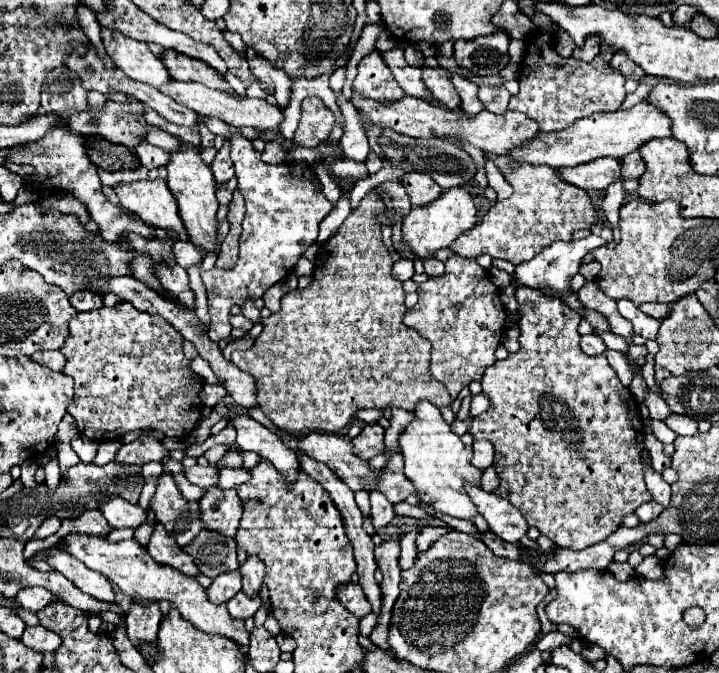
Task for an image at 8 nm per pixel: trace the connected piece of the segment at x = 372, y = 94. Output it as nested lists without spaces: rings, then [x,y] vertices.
[[[379,51],[369,53],[357,65],[357,77],[353,79],[353,93],[365,99],[379,99],[381,103],[391,103],[403,99],[405,91],[393,79],[391,71],[383,63]]]

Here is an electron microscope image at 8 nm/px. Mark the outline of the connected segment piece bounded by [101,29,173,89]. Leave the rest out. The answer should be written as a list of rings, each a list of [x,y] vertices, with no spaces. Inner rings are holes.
[[[103,29],[101,31],[107,55],[113,59],[113,63],[131,79],[141,81],[145,85],[151,85],[155,89],[165,87],[167,83],[173,83],[167,67],[161,59],[157,59],[147,43],[139,43],[135,39],[127,39],[119,31]]]

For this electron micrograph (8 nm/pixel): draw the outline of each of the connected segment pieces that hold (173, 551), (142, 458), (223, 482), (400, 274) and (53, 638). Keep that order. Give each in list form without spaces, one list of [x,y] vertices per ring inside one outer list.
[[[157,523],[155,529],[153,529],[153,535],[151,535],[151,541],[147,545],[147,551],[149,555],[157,561],[157,563],[163,563],[163,565],[171,565],[175,569],[179,569],[181,573],[185,575],[191,575],[191,577],[197,577],[199,575],[199,569],[197,565],[193,563],[193,559],[183,553],[183,549],[167,535],[167,531],[163,531],[163,527]]]
[[[139,437],[133,443],[123,443],[113,461],[145,465],[149,461],[163,461],[167,457],[167,449],[155,437]]]
[[[223,467],[219,469],[219,489],[233,489],[241,483],[245,483],[249,479],[249,473],[241,467],[241,469],[231,469],[231,467]]]
[[[395,249],[395,253],[399,255],[399,259],[397,259],[397,261],[393,261],[393,269],[391,269],[391,275],[393,275],[395,279],[399,279],[399,281],[407,281],[407,279],[411,279],[411,277],[415,275],[411,259],[403,257],[403,255],[401,255],[397,249]]]
[[[35,625],[35,627],[27,627],[21,635],[21,641],[33,649],[33,651],[39,651],[39,653],[53,653],[59,645],[61,645],[61,639],[57,633],[41,627],[41,625]]]

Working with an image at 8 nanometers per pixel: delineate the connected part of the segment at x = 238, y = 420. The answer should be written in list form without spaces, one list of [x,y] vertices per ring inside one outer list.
[[[235,413],[231,417],[231,423],[237,431],[237,447],[243,451],[255,451],[257,455],[269,459],[275,469],[287,477],[287,481],[295,481],[295,475],[299,471],[299,461],[295,451],[287,449],[283,441],[271,433],[267,427],[251,419],[249,415]]]

